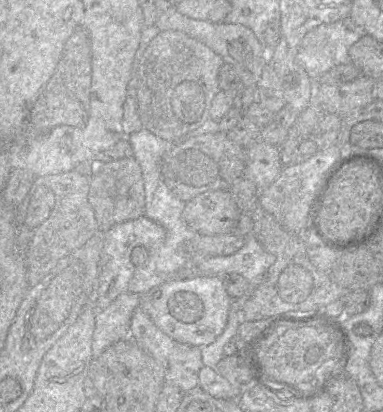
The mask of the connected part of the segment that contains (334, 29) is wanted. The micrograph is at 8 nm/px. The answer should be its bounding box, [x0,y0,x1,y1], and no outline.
[297,21,360,81]

